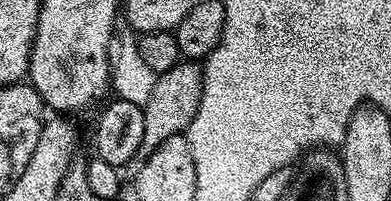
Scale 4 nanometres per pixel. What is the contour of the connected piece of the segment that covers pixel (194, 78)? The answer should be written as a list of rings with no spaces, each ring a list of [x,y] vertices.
[[[182,61],[176,64],[174,69],[157,75],[153,92],[143,105],[142,145],[138,145],[138,153],[128,162],[127,170],[129,172],[139,171],[141,165],[150,157],[150,153],[154,153],[154,149],[158,149],[158,145],[162,145],[162,141],[166,141],[171,135],[187,132],[194,113],[198,113],[198,105],[203,92],[204,73],[203,68],[197,62]]]

